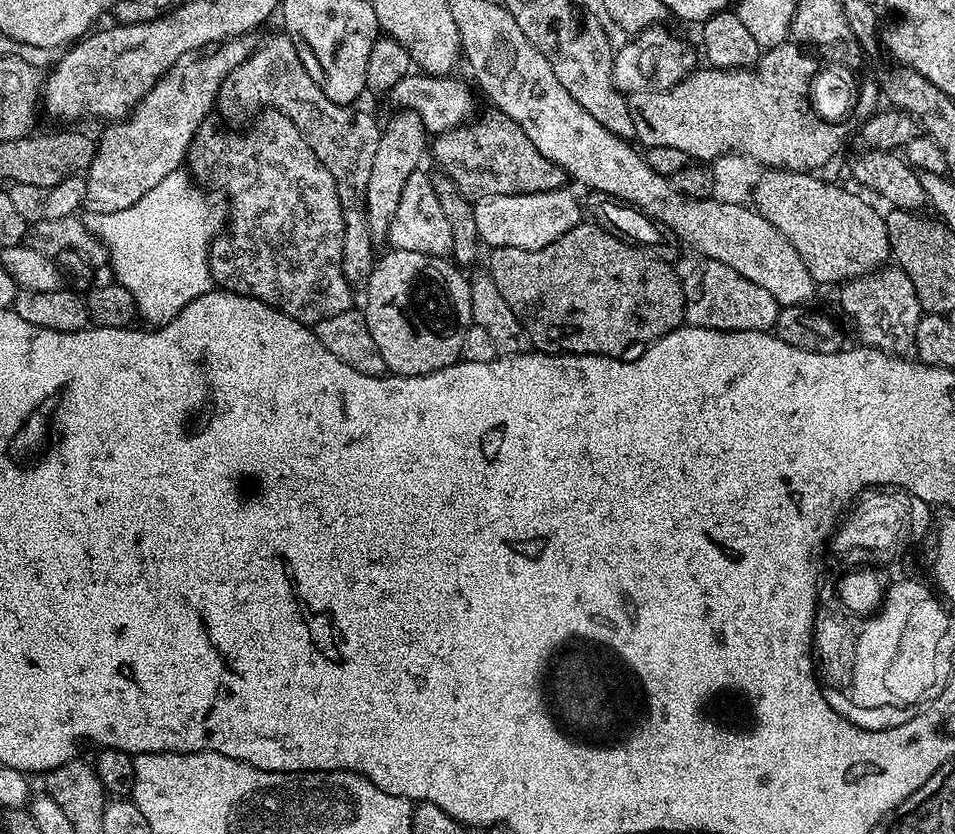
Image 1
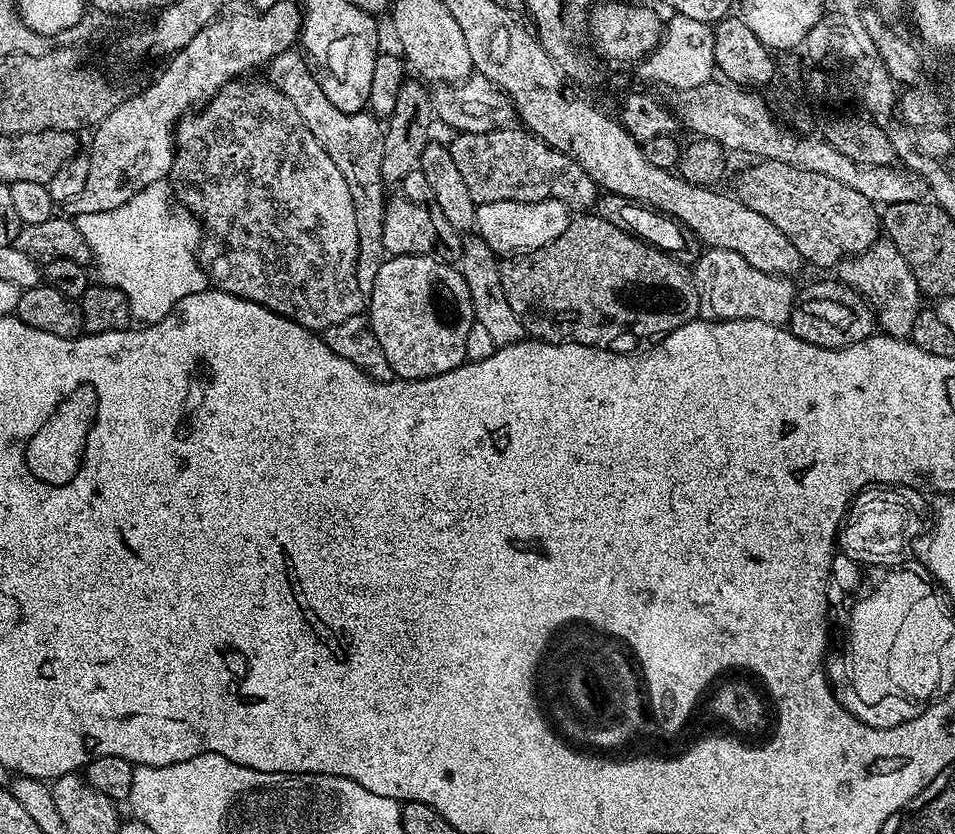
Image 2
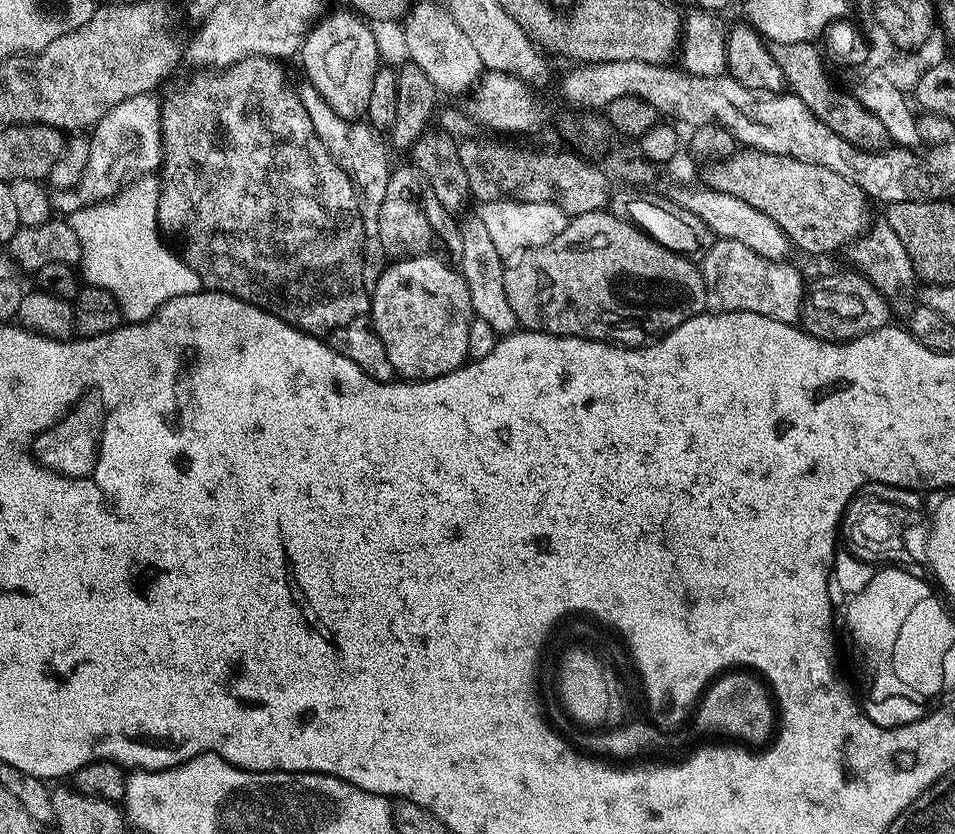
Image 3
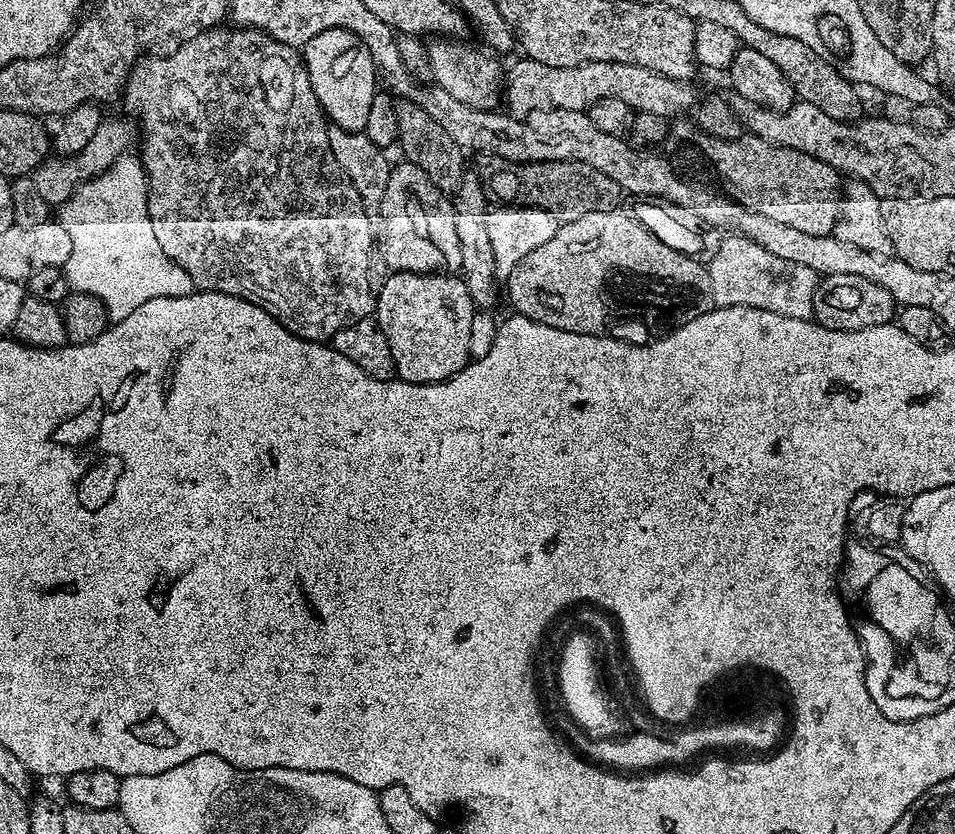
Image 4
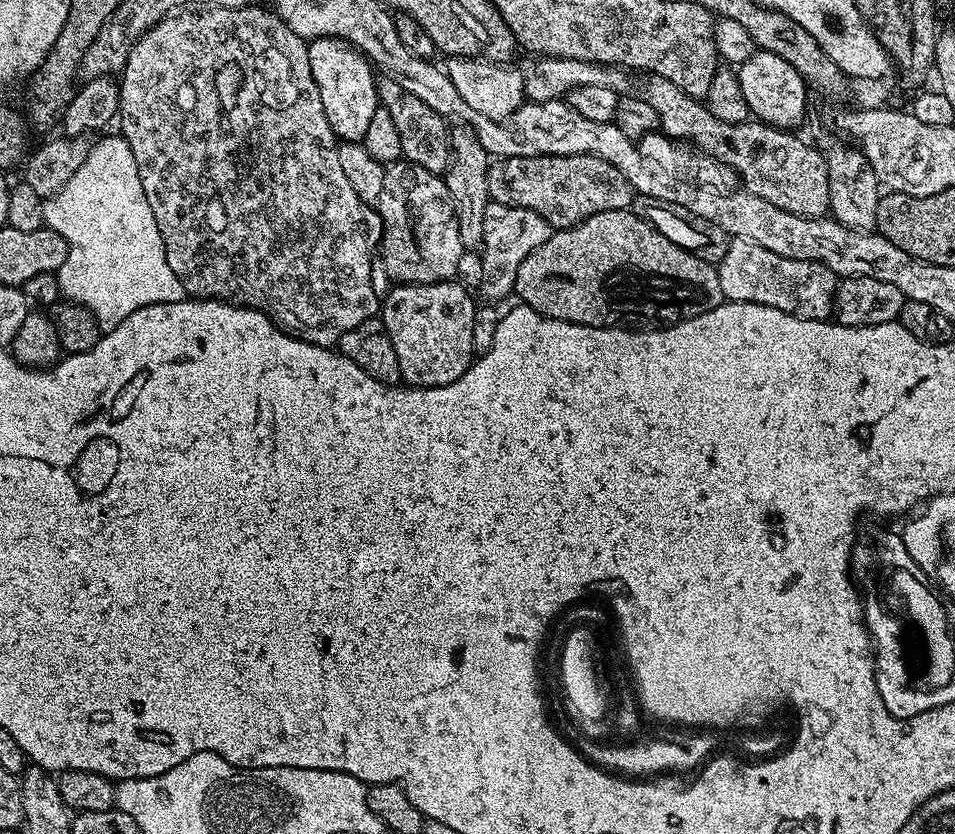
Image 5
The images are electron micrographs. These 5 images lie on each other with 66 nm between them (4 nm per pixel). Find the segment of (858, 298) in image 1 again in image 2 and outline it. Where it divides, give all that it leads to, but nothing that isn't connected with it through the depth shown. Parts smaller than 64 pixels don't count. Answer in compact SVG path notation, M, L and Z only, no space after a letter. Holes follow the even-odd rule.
M877 238L851 262L841 263L838 276L868 301L874 309L875 323L883 335L911 337L914 318L922 311L922 293L906 258L902 258L898 246L892 240Z

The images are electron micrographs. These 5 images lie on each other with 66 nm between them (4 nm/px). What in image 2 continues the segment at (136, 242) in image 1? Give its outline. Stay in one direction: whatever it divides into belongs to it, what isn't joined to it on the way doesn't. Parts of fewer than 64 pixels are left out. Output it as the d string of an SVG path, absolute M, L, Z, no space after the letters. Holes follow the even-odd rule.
M155 180L140 192L135 192L122 206L96 214L82 214L74 220L94 260L96 256L96 272L100 275L97 277L108 287L122 290L122 294L126 294L126 302L130 302L133 321L145 325L157 324L166 318L179 300L209 287L208 275L200 269L197 253L193 249L191 252L184 241L183 226L168 224L168 200L169 185L164 180Z

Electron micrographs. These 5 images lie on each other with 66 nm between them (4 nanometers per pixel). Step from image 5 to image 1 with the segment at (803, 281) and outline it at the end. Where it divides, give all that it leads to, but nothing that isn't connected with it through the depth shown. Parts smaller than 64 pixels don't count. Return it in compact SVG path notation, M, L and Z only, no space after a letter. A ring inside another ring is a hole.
M701 259L683 277L684 318L689 325L723 332L767 332L775 329L781 305L762 286L742 278L717 260Z

